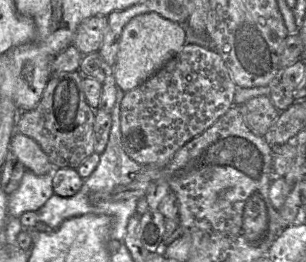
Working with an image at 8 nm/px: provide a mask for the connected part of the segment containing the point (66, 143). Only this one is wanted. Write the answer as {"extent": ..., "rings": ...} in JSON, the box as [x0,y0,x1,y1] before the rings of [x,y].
{"extent":[16,71,95,169],"rings":[[[79,71],[50,77],[37,106],[21,112],[16,121],[16,132],[34,139],[56,168],[77,169],[94,151],[95,110],[86,101],[83,75]]]}

